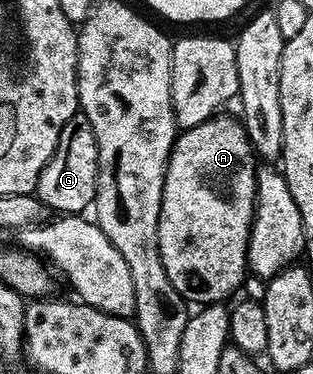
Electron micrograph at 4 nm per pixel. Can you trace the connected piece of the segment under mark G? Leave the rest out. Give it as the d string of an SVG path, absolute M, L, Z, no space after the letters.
M76 112L71 119L61 128L61 136L57 140L57 148L45 164L41 176L37 180L35 194L43 201L48 211L64 214L82 215L83 210L92 205L95 200L95 189L99 179L99 149L97 148L97 136L93 136L93 128L89 120Z

